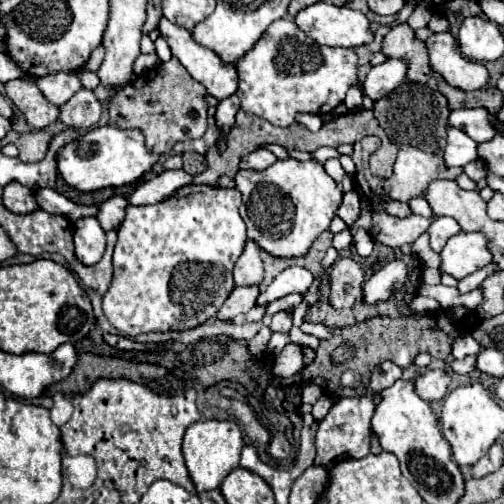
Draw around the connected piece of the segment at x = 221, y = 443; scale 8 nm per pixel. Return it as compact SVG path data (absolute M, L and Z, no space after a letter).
M198 421L192 423L186 429L184 443L182 443L182 453L186 459L186 469L190 473L190 479L196 487L198 493L218 489L224 477L238 467L240 461L240 451L244 447L242 433L234 421Z

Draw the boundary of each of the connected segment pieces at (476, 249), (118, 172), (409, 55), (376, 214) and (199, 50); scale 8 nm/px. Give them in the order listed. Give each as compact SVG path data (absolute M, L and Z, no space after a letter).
M458 233L450 237L440 251L440 273L448 273L460 281L486 267L492 261L486 243L488 239L482 233Z
M96 127L86 135L70 141L58 151L58 173L60 177L78 191L98 191L104 187L122 187L138 181L152 165L158 155L150 153L144 145L144 135L138 129L118 129L118 127Z
M404 23L390 29L382 41L382 53L388 59L402 59L408 65L406 79L414 83L426 83L430 79L430 63L426 45L414 39L414 31Z
M372 211L372 231L370 235L384 243L384 245L406 245L414 243L418 235L422 235L430 227L432 219L420 217L420 215L410 215L406 219L392 217L384 211Z
M164 17L164 21L158 23L158 31L160 31L160 37L170 45L172 55L178 57L180 63L188 69L188 73L190 73L200 85L206 87L206 93L208 93L208 95L212 95L212 97L216 97L216 99L220 101L220 99L226 99L226 97L230 97L230 95L236 93L236 89L238 89L238 75L236 75L234 67L224 65L224 63L220 61L220 57L218 57L214 51L210 51L210 49L198 45L198 43L192 39L192 35L190 35L188 29L178 27L178 25L170 23L170 21Z

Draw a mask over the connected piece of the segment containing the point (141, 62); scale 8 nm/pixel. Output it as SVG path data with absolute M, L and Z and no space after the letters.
M140 55L140 57L136 59L136 63L134 63L134 73L140 75L140 73L144 73L144 71L148 71L148 69L154 69L158 63L160 63L158 55Z

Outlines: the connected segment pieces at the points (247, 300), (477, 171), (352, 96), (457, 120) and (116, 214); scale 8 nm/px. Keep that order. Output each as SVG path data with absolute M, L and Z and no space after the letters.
M234 287L234 291L230 293L230 297L224 301L224 305L218 309L216 319L222 321L232 321L238 315L248 313L258 297L258 287Z
M476 159L476 161L470 161L466 167L464 167L464 173L474 179L474 181L480 181L486 177L486 163L484 159Z
M356 85L352 89L348 89L346 99L344 99L344 105L348 107L348 111L356 111L356 109L362 107L362 91Z
M456 109L450 111L448 125L462 129L476 143L484 143L492 141L496 127L500 127L500 121L496 119L496 115L488 113L488 109Z
M114 195L98 207L96 219L104 231L112 231L112 229L120 227L120 223L124 221L124 215L126 215L126 211L124 211L126 205L128 205L128 199L124 195Z

